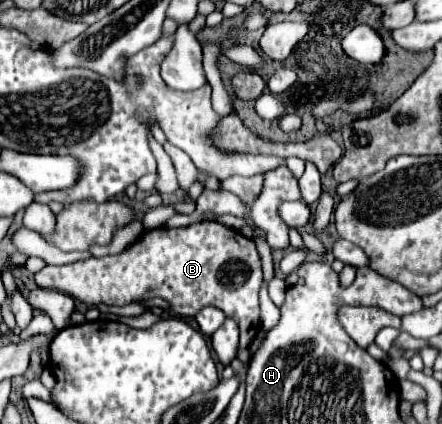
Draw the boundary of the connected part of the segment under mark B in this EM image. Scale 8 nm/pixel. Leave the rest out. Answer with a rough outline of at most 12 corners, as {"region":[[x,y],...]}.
{"region":[[217,221],[149,229],[121,255],[43,267],[89,305],[219,307],[247,349],[261,257]]}

